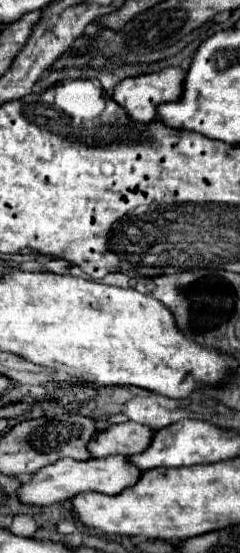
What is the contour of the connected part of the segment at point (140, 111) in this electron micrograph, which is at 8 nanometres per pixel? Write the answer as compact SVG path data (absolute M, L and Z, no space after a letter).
M164 68L134 78L126 78L116 84L112 100L116 100L134 122L150 122L156 118L156 106L174 102L182 94L182 80L186 72L182 68Z

